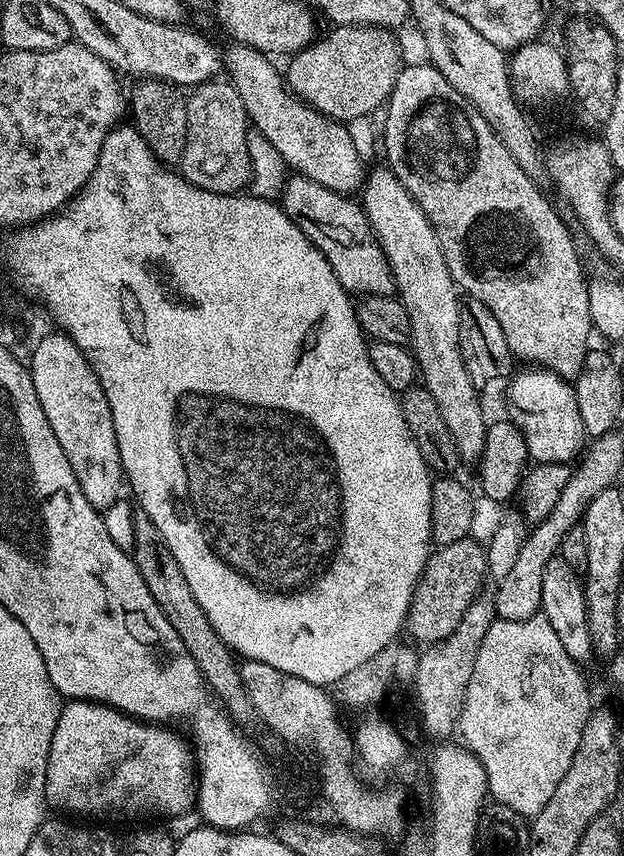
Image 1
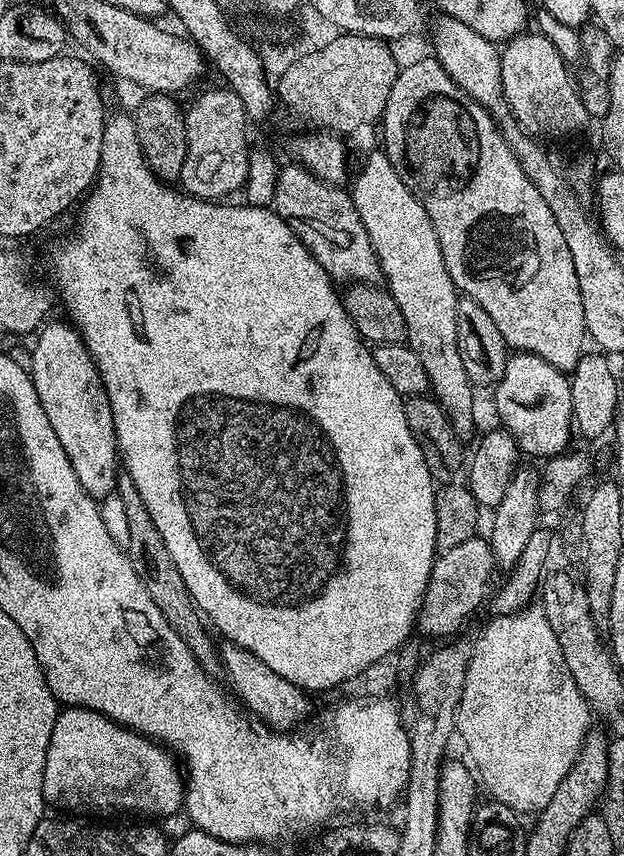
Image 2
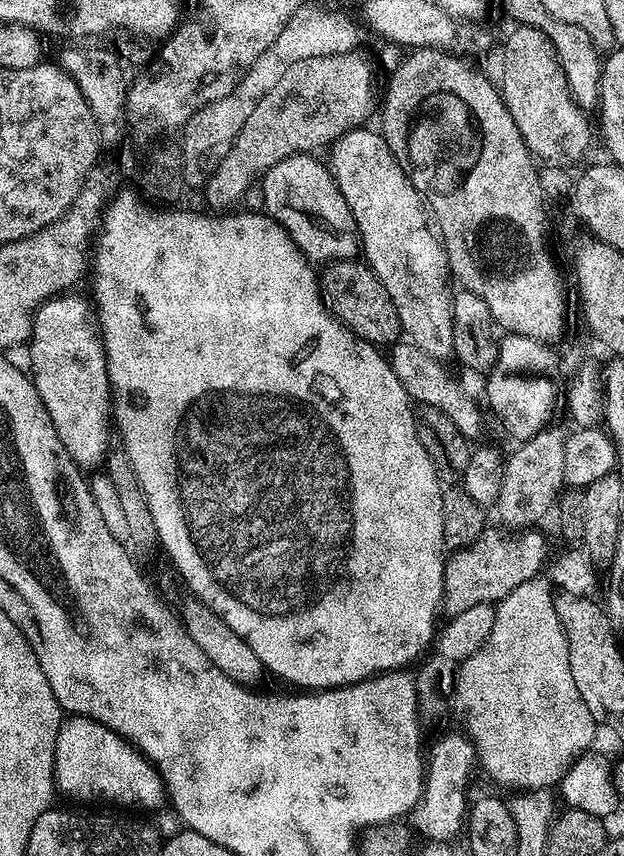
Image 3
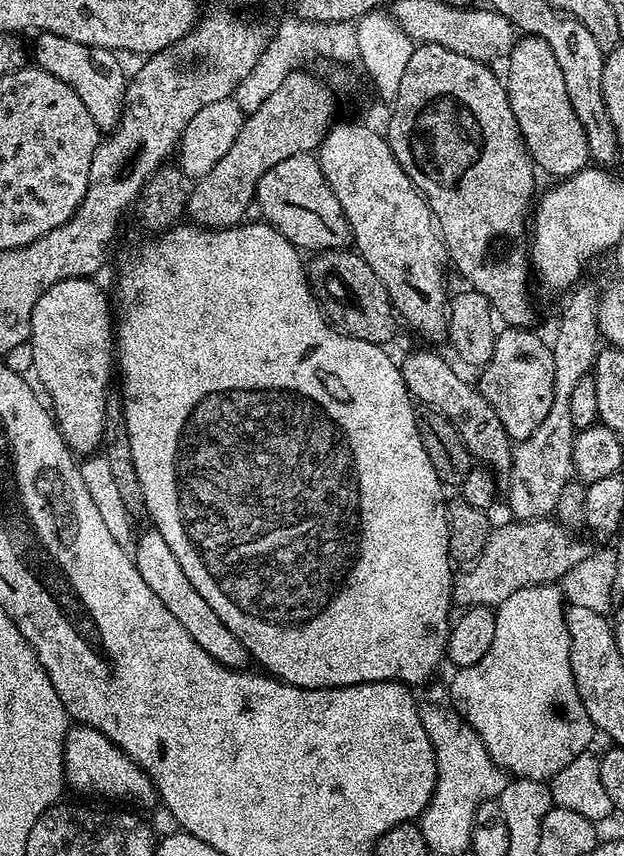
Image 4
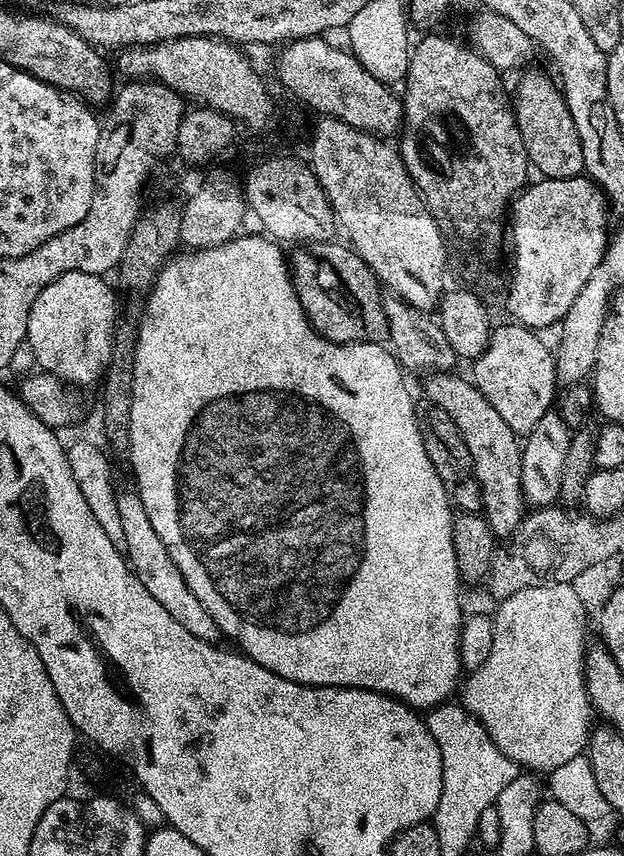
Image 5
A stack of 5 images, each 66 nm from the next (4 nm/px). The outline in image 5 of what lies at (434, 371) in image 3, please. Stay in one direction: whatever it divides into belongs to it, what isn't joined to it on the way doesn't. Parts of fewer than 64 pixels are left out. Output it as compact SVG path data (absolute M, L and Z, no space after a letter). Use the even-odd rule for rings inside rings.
M448 370L432 372L425 379L429 380L424 384L423 395L430 402L442 406L442 410L446 410L446 414L450 414L454 426L458 426L458 434L462 434L462 442L466 442L466 450L470 450L472 476L482 494L484 503L482 515L488 521L488 525L492 527L493 536L507 538L512 535L512 531L520 525L526 515L526 501L522 494L522 466L520 465L521 441L518 439L518 433L510 430L510 426L506 426L506 422L499 416L498 410L494 410L494 406L490 406L490 402L486 402L486 398L476 389L476 385L472 383L471 379L464 377L463 380L460 376L452 375L456 374Z

